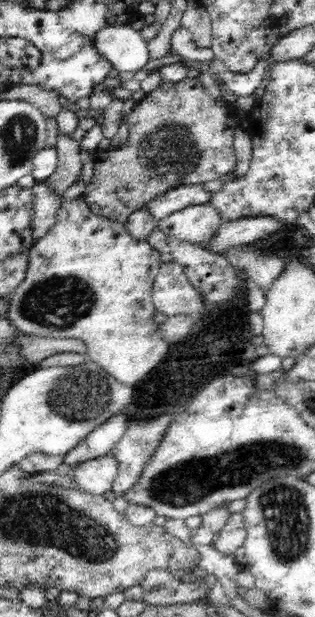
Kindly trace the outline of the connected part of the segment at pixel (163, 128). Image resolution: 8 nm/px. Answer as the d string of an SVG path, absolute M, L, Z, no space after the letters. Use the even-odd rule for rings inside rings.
M187 78L180 83L160 83L160 86L154 89L154 91L145 94L143 99L135 104L132 112L127 115L128 125L130 125L130 137L128 141L121 143L119 147L106 144L98 154L94 154L95 167L93 168L93 179L86 183L86 190L81 196L82 199L84 199L86 207L95 215L110 218L116 220L118 223L125 224L126 219L128 219L134 211L143 209L152 199L156 199L156 197L163 195L166 191L176 189L176 187L182 187L182 185L202 185L209 181L219 180L221 176L226 176L228 173L231 173L237 165L236 153L233 147L235 132L237 128L241 127L235 110L236 109L228 103L225 103L223 106L216 104L198 78Z

